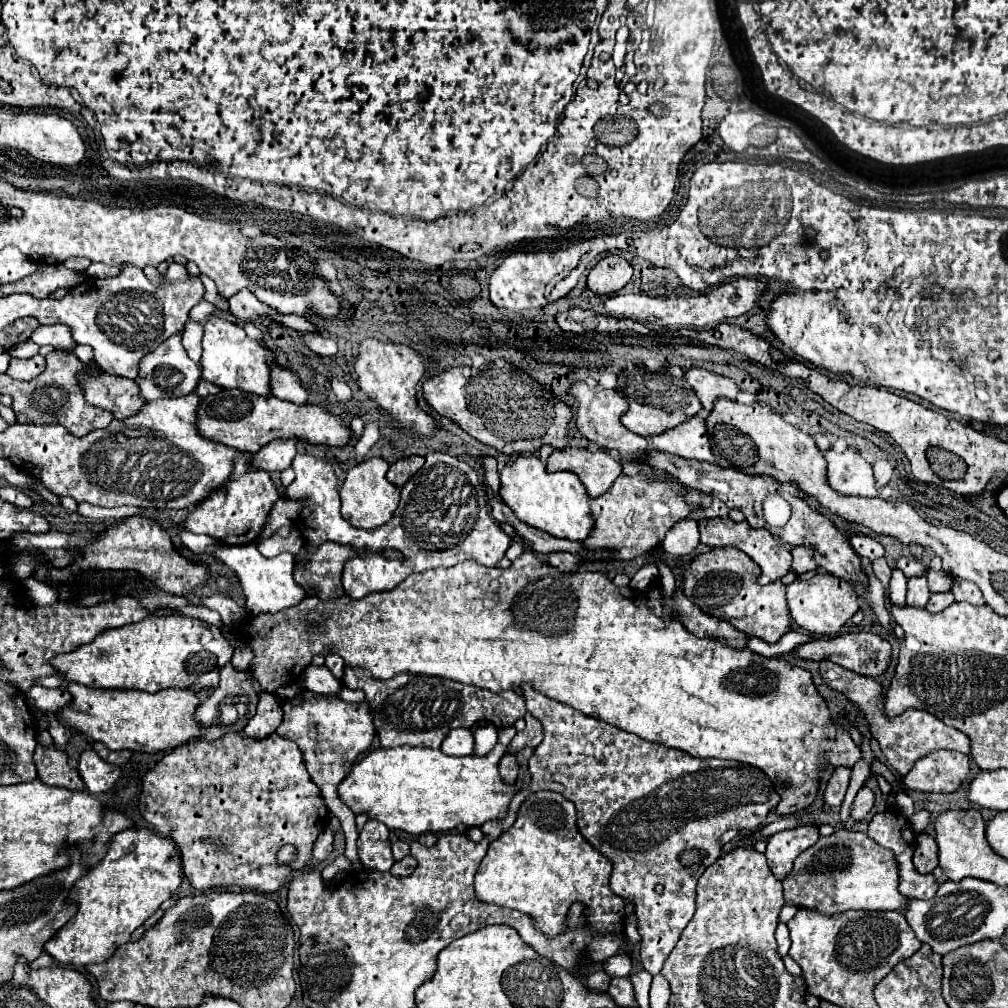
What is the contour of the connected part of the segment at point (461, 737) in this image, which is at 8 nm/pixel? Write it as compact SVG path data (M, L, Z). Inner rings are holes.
M466 728L448 732L448 736L440 746L440 750L450 756L468 756L472 754L472 748L474 748L474 738L472 738L472 732Z

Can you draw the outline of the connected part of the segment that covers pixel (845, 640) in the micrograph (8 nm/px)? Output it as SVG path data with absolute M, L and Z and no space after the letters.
M858 632L858 634L840 634L830 640L812 640L808 644L798 644L794 648L794 656L802 660L832 660L840 664L846 670L852 670L862 676L878 676L882 674L890 664L890 652L892 646L888 640L870 634L870 632Z

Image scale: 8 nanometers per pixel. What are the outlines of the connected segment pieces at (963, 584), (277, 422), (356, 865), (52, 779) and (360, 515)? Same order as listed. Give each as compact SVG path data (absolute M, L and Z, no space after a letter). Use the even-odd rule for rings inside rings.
M954 580L954 588L952 588L954 596L958 602L970 602L974 606L982 606L984 600L982 600L982 592L980 588L974 584L974 582L968 582L968 580Z
M220 390L214 396L206 396L200 402L196 428L202 438L232 446L240 452L258 452L274 438L304 438L312 444L328 444L328 446L342 446L348 442L352 432L320 406L298 406L292 402L278 400L276 396L254 396L242 390Z
M304 690L304 692L296 694L292 700L284 700L282 710L284 710L284 720L278 726L276 734L282 738L288 738L300 746L310 778L320 788L328 810L340 820L340 826L346 834L344 856L352 862L352 870L362 870L364 866L362 866L360 858L356 856L358 832L356 832L356 824L354 824L354 814L338 800L336 786L346 776L348 766L362 752L366 752L374 740L374 724L372 724L372 716L368 712L368 704L366 702L364 704L348 704L336 696L324 698L324 696L312 694L310 690Z
M38 746L34 752L34 762L38 768L38 778L56 788L66 788L66 790L84 790L84 782L78 774L78 770L68 766L68 756L60 748L42 748Z
M368 458L346 474L346 480L340 488L340 500L342 500L342 516L352 526L364 530L376 530L394 516L394 510L398 508L400 500L400 490L398 486L386 480L386 472L388 472L388 462L384 458Z

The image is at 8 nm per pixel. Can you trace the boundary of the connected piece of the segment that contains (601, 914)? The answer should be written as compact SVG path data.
M538 790L538 792L532 792L522 802L516 822L508 830L504 830L496 840L490 840L488 852L482 858L476 878L474 878L474 890L476 890L476 898L486 904L514 908L514 910L532 914L536 918L538 928L548 936L556 936L564 930L566 912L568 912L570 904L576 900L586 904L588 922L594 926L594 930L618 934L618 932L624 932L624 928L626 928L626 910L624 910L624 900L620 896L616 896L608 886L610 870L612 870L610 860L606 860L580 834L580 830L576 826L574 804L558 792Z

